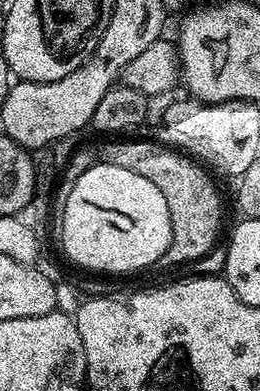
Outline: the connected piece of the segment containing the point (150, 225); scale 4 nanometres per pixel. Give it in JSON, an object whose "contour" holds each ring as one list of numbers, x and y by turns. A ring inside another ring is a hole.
{"contour":[[110,165,91,167,75,179,75,187,64,194,63,200,65,210,61,213,61,245,75,264,94,269,97,273,133,273,164,258,171,243,171,215,167,215,167,202,163,200,159,187,143,179,136,169]]}

